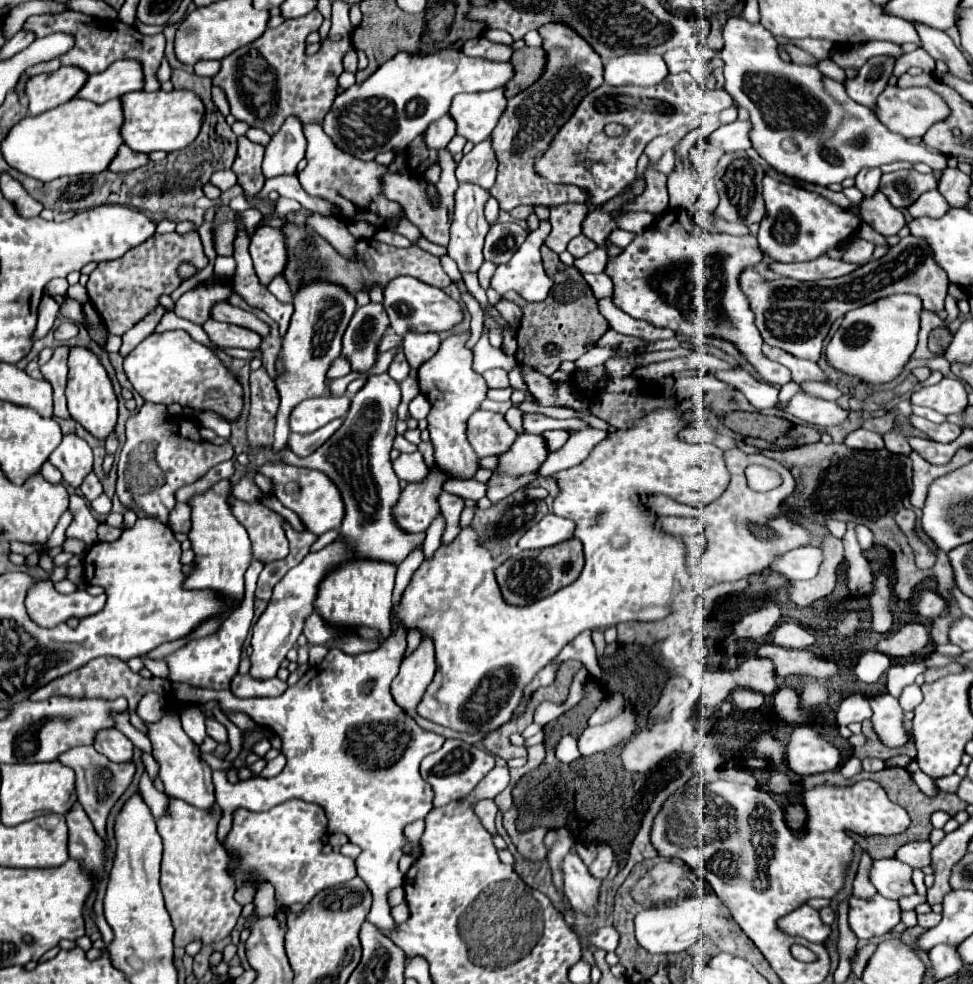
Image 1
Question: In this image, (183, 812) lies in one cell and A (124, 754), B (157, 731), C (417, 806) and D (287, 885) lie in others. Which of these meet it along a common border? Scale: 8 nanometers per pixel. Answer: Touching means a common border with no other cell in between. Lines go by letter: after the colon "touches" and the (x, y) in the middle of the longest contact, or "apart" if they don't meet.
A: apart
B: touches (190, 803)
C: touches (218, 821)
D: touches (226, 850)

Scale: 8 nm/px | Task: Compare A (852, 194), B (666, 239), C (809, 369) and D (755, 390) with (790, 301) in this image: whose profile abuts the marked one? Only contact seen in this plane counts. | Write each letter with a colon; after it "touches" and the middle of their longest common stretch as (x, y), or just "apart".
A: apart
B: touches (749, 303)
C: touches (790, 353)
D: apart

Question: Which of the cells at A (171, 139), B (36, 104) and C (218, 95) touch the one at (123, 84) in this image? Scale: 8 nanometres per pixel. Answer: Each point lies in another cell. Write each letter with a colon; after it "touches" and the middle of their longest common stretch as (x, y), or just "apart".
A: touches (129, 92)
B: touches (81, 86)
C: apart

